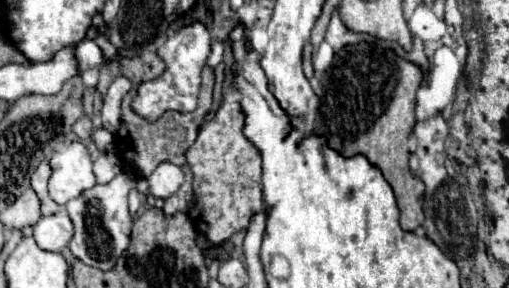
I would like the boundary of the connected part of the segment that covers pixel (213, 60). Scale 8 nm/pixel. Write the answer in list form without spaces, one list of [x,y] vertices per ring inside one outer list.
[[[216,39],[216,41],[212,43],[212,53],[210,53],[210,57],[208,57],[206,65],[210,65],[210,67],[214,69],[214,67],[222,61],[222,55],[224,55],[224,41]]]

